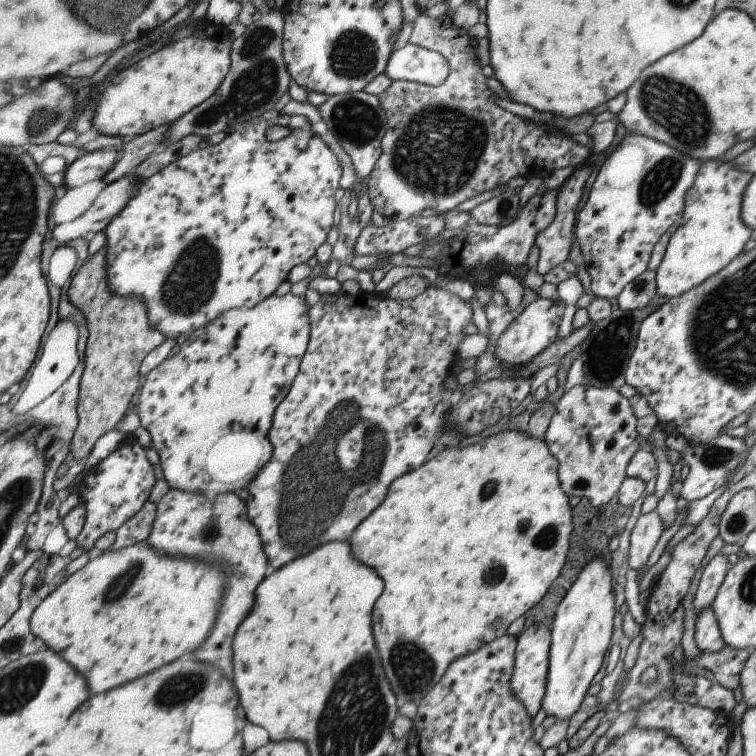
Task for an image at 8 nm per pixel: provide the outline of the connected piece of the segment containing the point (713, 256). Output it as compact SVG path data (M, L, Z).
M704 160L694 186L686 194L682 222L672 234L656 272L658 296L676 298L728 266L752 236L752 229L741 217L742 195L753 175L736 170L734 160Z

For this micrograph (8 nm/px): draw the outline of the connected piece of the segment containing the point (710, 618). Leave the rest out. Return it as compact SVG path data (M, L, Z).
M712 604L700 610L700 614L696 614L694 638L699 650L710 652L710 654L720 652L726 645L718 628Z

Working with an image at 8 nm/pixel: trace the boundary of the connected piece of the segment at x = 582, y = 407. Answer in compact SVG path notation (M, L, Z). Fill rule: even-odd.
M577 384L564 392L559 402L555 404L555 413L550 420L544 440L551 453L558 459L558 480L561 489L569 496L578 496L588 499L595 507L606 506L620 488L622 481L627 477L626 467L634 456L640 443L638 419L632 411L627 398L620 395L615 388L600 388L592 384Z

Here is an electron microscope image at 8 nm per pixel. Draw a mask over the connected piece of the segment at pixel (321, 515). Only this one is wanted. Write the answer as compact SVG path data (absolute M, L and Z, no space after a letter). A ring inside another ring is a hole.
M365 288L357 294L322 294L319 301L309 307L310 340L302 357L298 374L280 406L276 408L272 418L272 426L268 430L268 440L274 448L270 460L256 474L256 478L248 486L248 497L244 500L246 514L250 522L256 526L262 539L262 550L274 570L282 568L288 562L312 552L314 548L328 542L349 542L358 525L386 498L389 486L397 478L420 468L428 459L430 450L445 432L446 418L452 408L452 390L446 390L444 382L451 374L452 365L458 359L458 346L468 336L463 328L472 322L472 308L458 294L448 290L427 288L410 300L397 300L388 294L377 294Z

